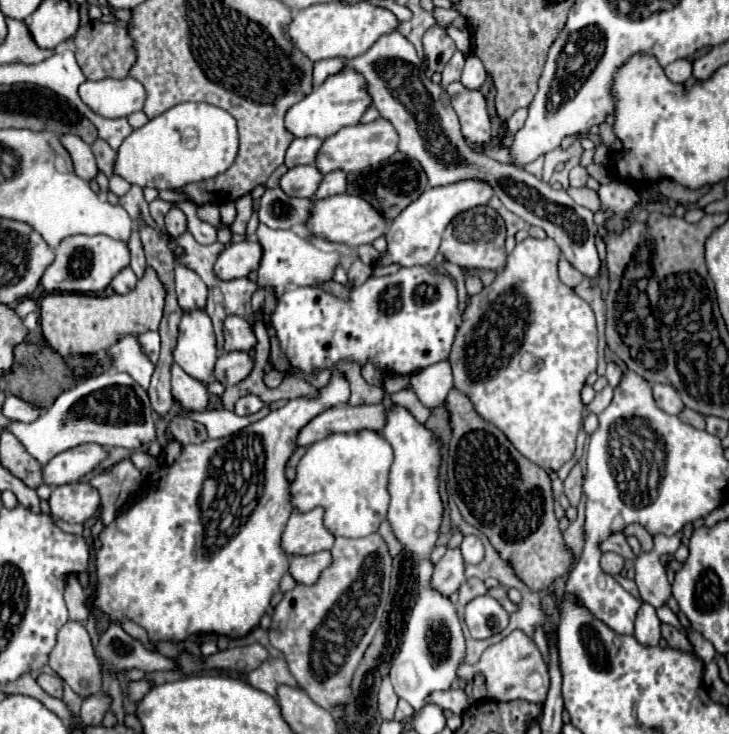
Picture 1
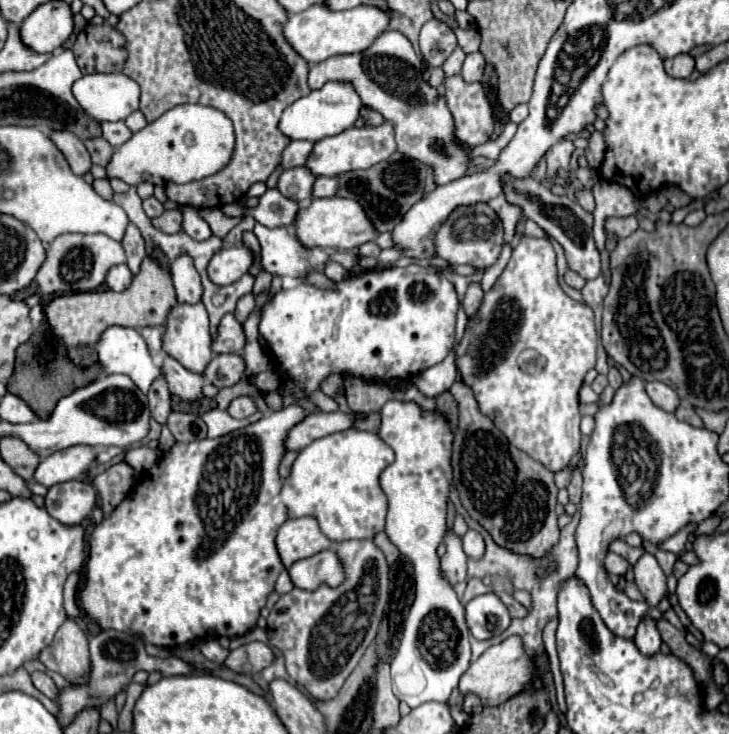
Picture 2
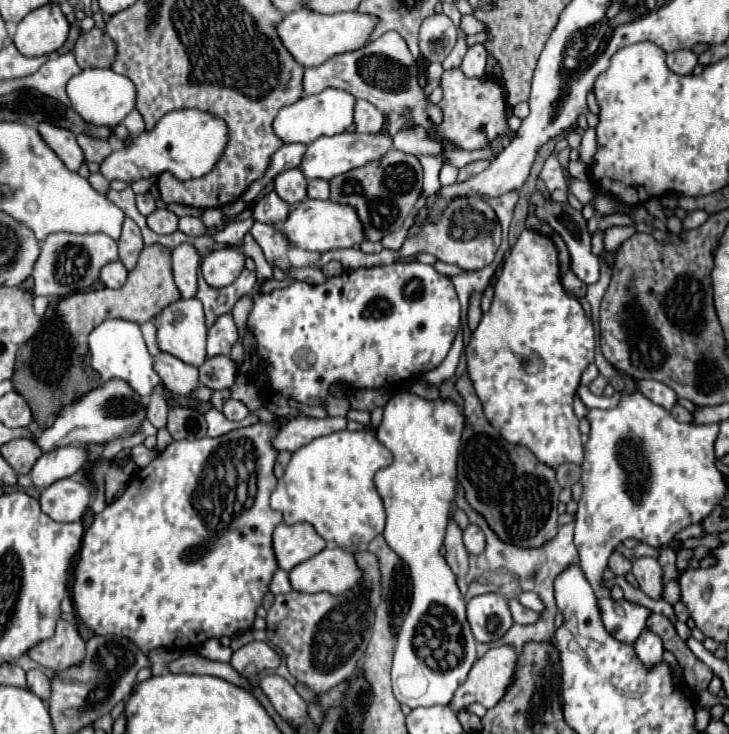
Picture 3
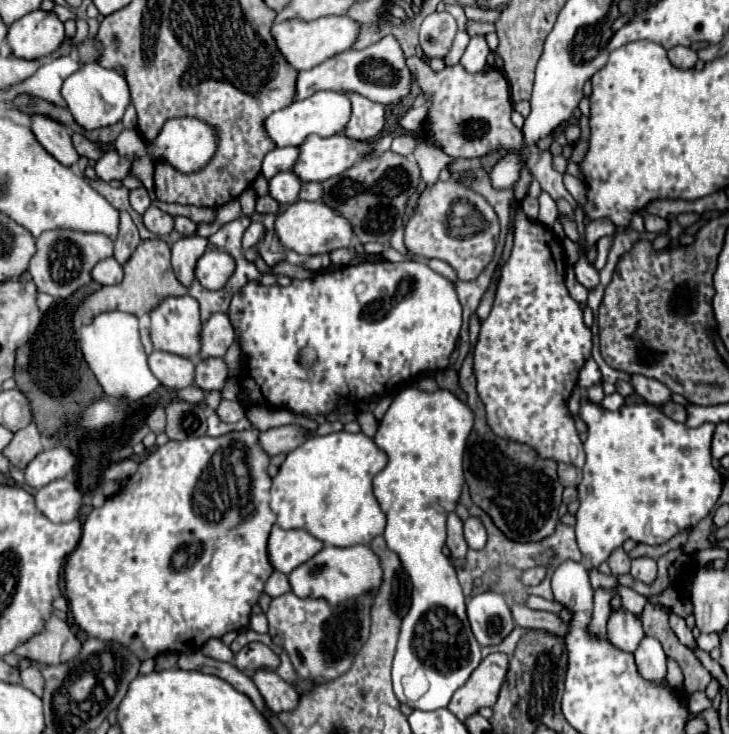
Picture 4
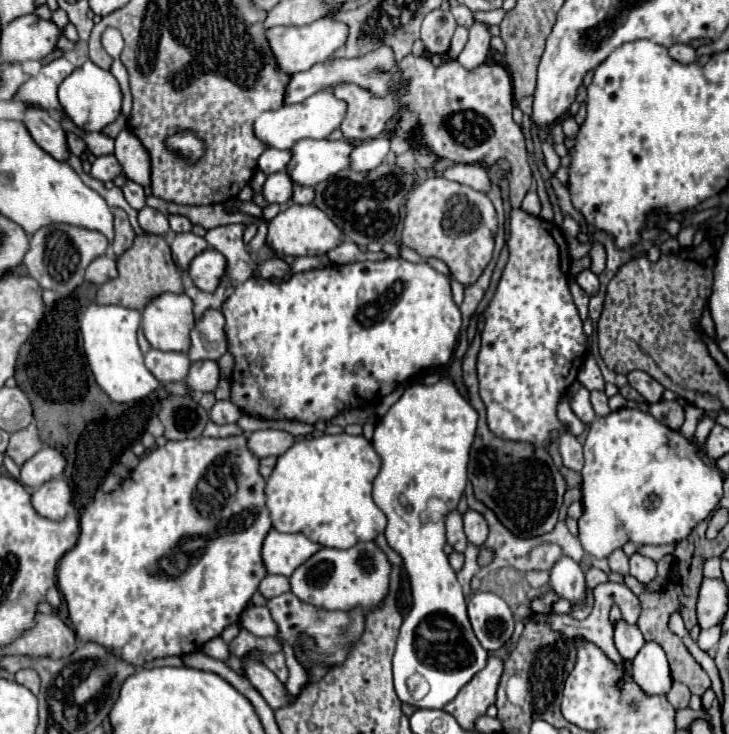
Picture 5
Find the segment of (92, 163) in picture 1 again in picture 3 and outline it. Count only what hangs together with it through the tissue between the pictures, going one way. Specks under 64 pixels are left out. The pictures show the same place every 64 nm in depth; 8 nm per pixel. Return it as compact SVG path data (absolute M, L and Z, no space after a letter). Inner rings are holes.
M40 124L38 132L46 140L46 144L62 158L62 162L68 166L68 170L78 172L80 166L86 162L82 148L76 142L76 134L68 132L66 128L56 128L52 124Z

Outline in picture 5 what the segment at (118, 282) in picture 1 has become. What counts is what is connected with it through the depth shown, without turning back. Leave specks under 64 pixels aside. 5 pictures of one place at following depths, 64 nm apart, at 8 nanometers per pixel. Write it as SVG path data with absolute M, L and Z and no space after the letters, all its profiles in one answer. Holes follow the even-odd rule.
M100 256L96 258L88 268L86 268L86 280L94 282L94 284L106 284L110 280L114 280L118 276L118 268L116 268L116 260L108 258L108 256Z

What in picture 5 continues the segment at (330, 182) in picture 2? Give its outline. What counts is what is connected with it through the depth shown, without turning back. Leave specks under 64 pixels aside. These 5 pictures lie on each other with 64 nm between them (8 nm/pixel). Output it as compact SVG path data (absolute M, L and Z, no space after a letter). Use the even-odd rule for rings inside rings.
M296 186L292 202L296 204L310 204L314 200L314 188L312 186Z

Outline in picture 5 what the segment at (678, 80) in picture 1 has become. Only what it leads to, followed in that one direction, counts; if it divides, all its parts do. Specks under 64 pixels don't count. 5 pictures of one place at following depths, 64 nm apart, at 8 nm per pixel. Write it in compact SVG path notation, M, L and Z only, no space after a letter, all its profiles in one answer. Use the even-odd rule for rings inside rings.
M674 44L674 46L670 46L668 54L670 54L670 58L674 58L680 64L692 64L692 62L696 62L694 48L686 46L686 44Z

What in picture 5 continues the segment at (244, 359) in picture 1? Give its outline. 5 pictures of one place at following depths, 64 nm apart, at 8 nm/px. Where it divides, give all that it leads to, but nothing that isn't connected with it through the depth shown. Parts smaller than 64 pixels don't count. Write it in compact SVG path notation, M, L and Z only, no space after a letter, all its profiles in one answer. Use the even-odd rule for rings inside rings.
M202 360L202 362L194 362L190 366L186 384L194 394L202 394L202 392L214 392L218 388L218 380L220 380L220 366L216 360Z

